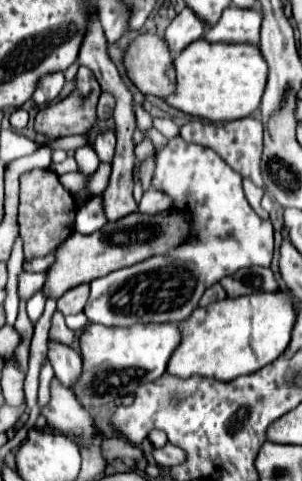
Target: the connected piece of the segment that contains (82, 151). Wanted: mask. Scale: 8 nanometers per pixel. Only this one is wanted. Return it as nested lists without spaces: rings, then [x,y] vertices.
[[[81,146],[81,148],[77,148],[75,160],[77,160],[77,164],[79,164],[79,172],[81,172],[85,178],[89,178],[89,176],[93,176],[93,174],[97,172],[99,158],[97,158],[97,154],[93,152],[91,146]]]

